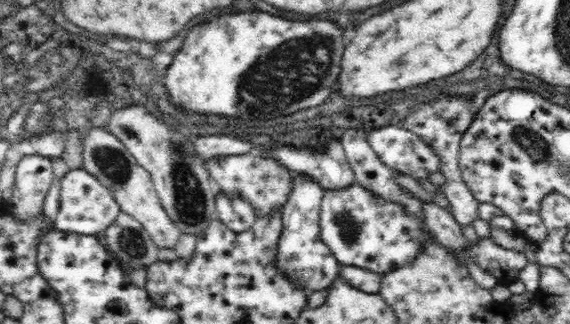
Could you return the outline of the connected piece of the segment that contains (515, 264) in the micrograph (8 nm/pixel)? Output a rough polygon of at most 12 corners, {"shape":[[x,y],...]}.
{"shape":[[491,239],[468,242],[453,256],[475,262],[505,286],[529,263]]}

